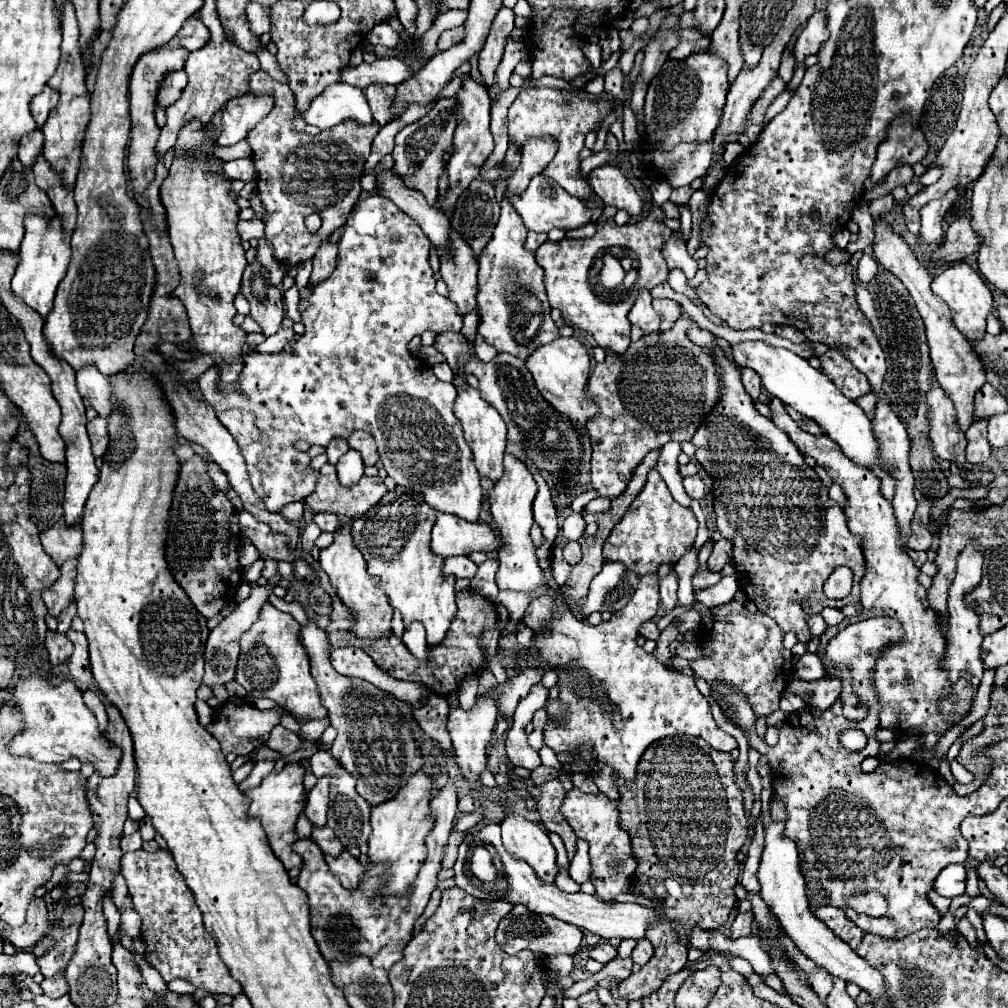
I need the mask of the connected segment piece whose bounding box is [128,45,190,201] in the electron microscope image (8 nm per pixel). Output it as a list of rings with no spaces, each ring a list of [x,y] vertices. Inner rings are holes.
[[[164,45],[162,49],[154,49],[150,53],[144,53],[132,71],[130,77],[130,113],[132,113],[132,141],[130,141],[130,153],[128,153],[128,171],[132,177],[132,185],[136,191],[136,199],[142,201],[142,191],[148,187],[148,183],[154,179],[154,165],[156,165],[156,141],[160,135],[160,129],[154,121],[154,103],[156,93],[160,87],[162,77],[168,71],[182,69],[188,57],[188,49],[170,49],[170,45]]]

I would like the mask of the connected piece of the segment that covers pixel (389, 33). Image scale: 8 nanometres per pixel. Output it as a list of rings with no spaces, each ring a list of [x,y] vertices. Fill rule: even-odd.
[[[380,23],[380,25],[376,25],[376,27],[368,33],[368,41],[370,41],[370,43],[372,43],[372,39],[380,39],[382,45],[394,47],[394,45],[398,43],[396,39],[400,39],[400,35],[398,35],[388,23]]]

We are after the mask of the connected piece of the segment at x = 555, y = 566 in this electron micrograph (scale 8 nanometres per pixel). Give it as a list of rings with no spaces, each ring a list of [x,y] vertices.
[[[554,547],[552,551],[552,575],[558,585],[566,585],[570,579],[570,565],[562,557],[562,547]]]

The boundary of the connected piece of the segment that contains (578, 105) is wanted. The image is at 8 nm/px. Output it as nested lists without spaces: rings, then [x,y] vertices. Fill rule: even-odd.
[[[524,89],[516,97],[516,101],[508,109],[508,133],[510,141],[516,145],[524,145],[530,139],[550,139],[558,145],[556,157],[550,161],[550,165],[542,171],[542,175],[554,179],[562,189],[566,189],[570,195],[578,197],[580,201],[590,201],[594,197],[592,187],[588,185],[588,179],[580,173],[580,151],[584,149],[584,137],[588,131],[592,131],[602,119],[612,111],[612,95],[584,95],[574,91],[560,91],[560,89]]]

